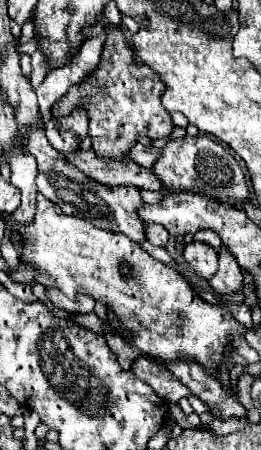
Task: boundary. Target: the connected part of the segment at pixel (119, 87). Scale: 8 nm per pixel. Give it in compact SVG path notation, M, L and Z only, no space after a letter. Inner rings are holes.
M108 23L106 25L106 43L104 43L98 67L82 83L72 85L68 89L68 93L62 99L56 101L56 115L52 115L52 117L68 115L78 105L84 105L86 111L88 111L88 117L90 117L90 127L92 127L92 151L98 157L118 159L120 161L120 159L124 159L124 157L130 155L132 145L136 145L136 141L138 141L140 135L150 137L150 139L160 139L160 137L168 137L170 135L170 131L172 131L174 125L172 125L172 119L170 119L168 111L162 105L162 93L164 93L164 89L166 89L164 81L150 67L136 63L134 51L132 51L130 43L124 37L122 25Z

